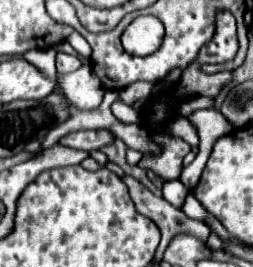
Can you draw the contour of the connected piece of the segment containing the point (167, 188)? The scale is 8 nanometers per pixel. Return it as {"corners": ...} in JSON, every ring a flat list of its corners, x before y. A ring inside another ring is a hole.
{"corners":[[180,180,167,181,162,186,163,197,172,205,181,209,189,193]]}

